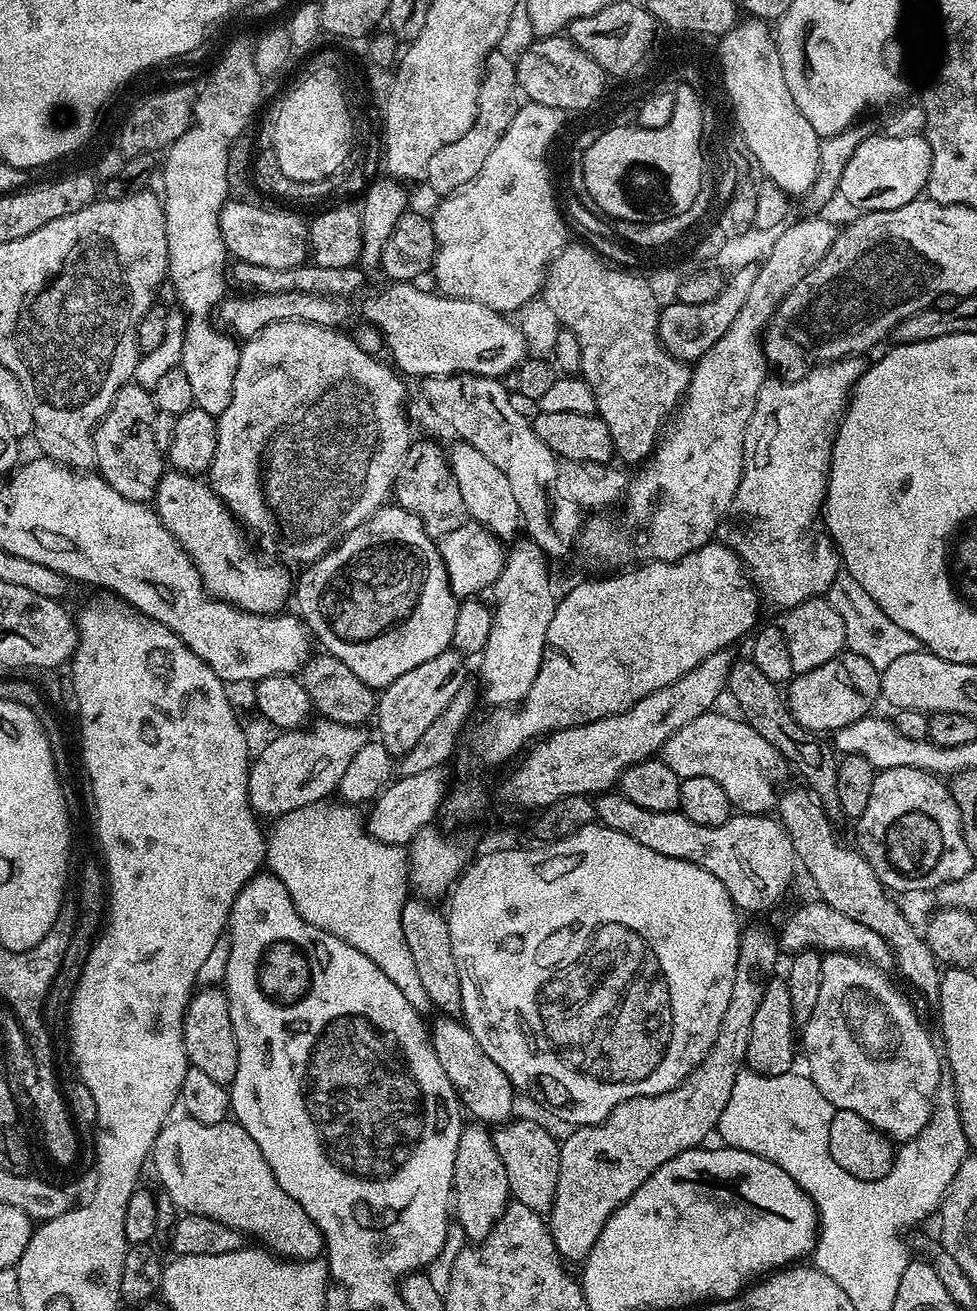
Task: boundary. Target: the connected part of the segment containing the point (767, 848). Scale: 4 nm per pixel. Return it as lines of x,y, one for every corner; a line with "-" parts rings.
612,790
597,795
594,803
595,819
605,828
618,830
618,834
626,834
626,838
634,838
634,842
642,842
649,850
666,854
666,858
685,860
714,874
726,886
737,909
764,912
774,907
791,886
792,875
798,872
790,834
771,815
733,814
722,826
698,826
698,822
690,822
679,810
642,810
642,806
634,806
634,802

